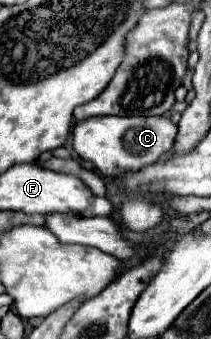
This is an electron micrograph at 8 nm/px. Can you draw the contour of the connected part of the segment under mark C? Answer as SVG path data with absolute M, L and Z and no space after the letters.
M92 116L74 124L72 146L76 154L82 160L90 160L102 176L118 178L128 170L140 170L168 154L174 146L176 132L176 124L164 116Z

